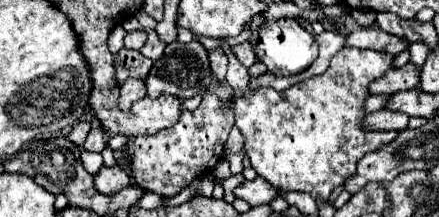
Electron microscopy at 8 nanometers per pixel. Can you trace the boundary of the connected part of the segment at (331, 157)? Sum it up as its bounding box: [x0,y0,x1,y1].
[177,28,398,199]

